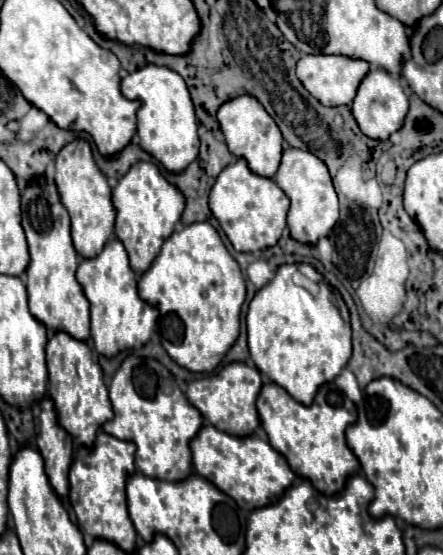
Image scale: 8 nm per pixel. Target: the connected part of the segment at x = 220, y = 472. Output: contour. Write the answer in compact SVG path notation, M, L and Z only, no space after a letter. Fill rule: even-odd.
M204 424L190 442L190 450L194 470L202 478L208 478L218 490L224 490L224 494L234 498L244 510L276 502L276 498L280 498L280 494L284 494L284 490L296 480L286 458L276 452L266 438L258 438L256 434L234 436L214 428L212 424Z

